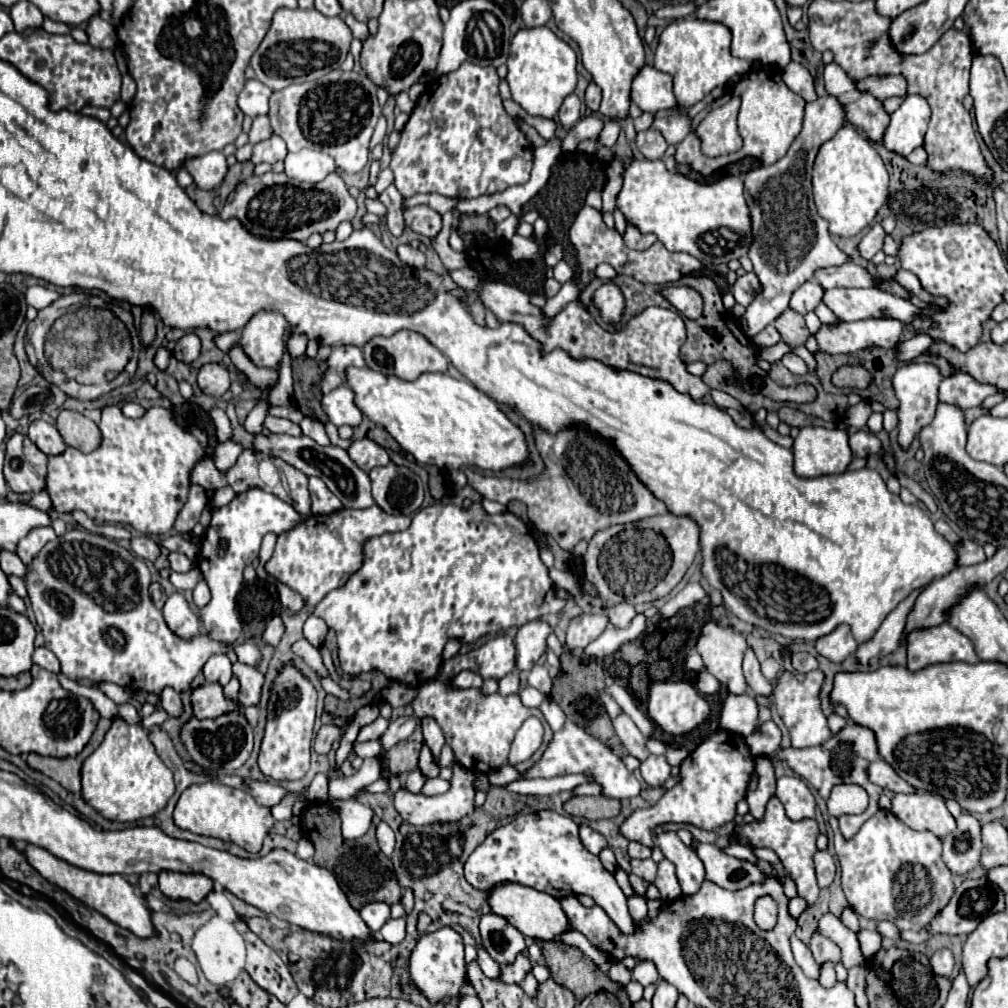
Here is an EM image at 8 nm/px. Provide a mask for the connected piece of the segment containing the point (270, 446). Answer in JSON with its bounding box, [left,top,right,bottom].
[254,434,374,510]

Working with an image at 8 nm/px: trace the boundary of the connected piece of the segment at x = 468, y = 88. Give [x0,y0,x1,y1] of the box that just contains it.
[390,62,534,198]

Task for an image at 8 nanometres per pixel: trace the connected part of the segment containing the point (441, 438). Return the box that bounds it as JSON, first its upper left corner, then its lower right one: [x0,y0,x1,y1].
[346,368,530,472]

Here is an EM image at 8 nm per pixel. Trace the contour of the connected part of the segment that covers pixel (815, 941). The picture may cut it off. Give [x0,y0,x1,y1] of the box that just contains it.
[810,930,840,964]

